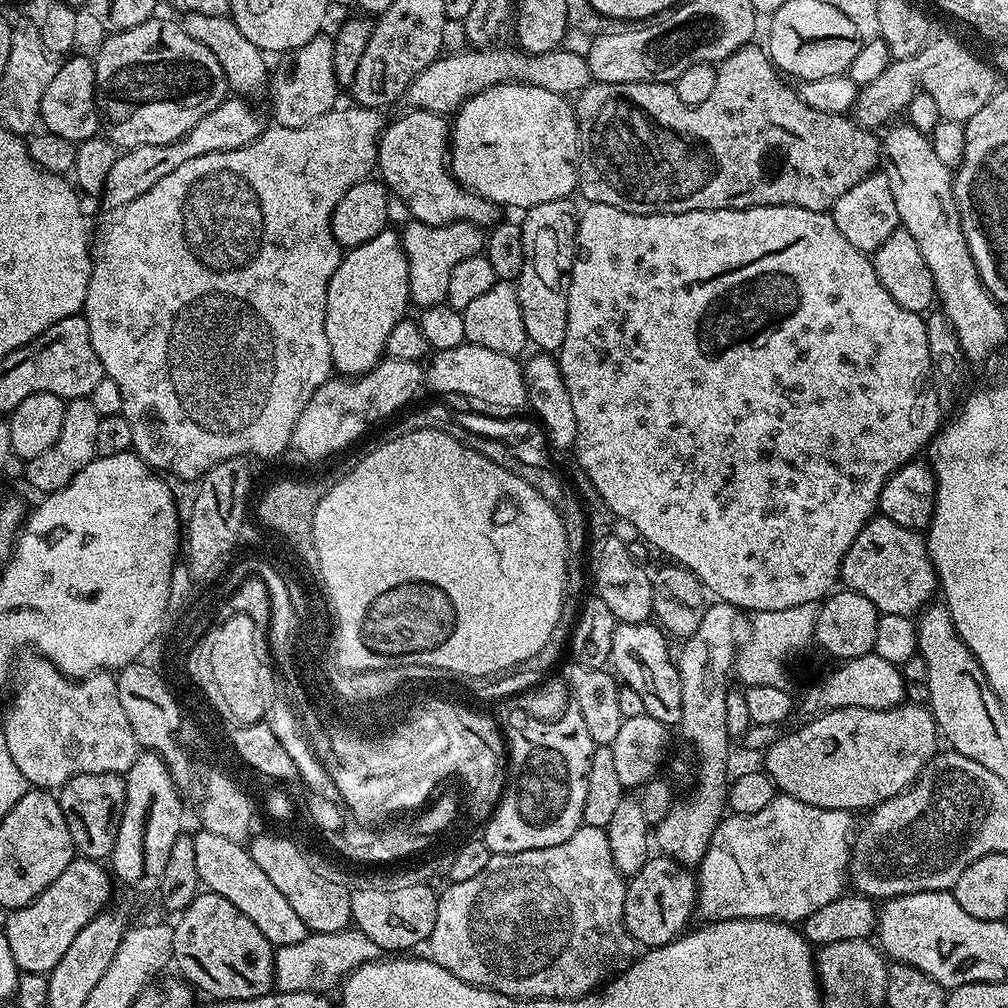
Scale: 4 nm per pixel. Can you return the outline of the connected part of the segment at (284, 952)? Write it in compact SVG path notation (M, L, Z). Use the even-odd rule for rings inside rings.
M355 926L342 929L341 932L326 934L314 932L302 942L294 942L294 946L282 946L274 952L275 987L281 992L318 992L331 993L343 985L355 968L363 964L370 964L381 959L382 950L362 934L362 930Z

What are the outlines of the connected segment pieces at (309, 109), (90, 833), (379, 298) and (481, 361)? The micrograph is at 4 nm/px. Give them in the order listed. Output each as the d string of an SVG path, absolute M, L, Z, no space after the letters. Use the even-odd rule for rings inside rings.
M327 35L316 36L306 46L295 48L285 55L280 65L270 72L270 89L272 88L272 112L276 115L275 123L282 128L306 126L314 118L331 112L337 107L336 92L338 85L334 74L334 50Z
M118 772L75 776L59 789L58 799L77 853L81 857L97 862L107 861L118 838L118 826L122 822L122 810L126 802L124 776Z
M382 231L370 242L347 249L330 278L326 294L326 342L330 342L333 369L341 377L363 376L380 363L390 330L409 315L408 263L400 244L400 232L392 231Z
M467 342L454 350L436 352L427 361L426 384L436 392L445 392L448 396L469 396L470 399L481 400L492 408L520 408L528 404L521 361L514 356L486 350L486 346Z

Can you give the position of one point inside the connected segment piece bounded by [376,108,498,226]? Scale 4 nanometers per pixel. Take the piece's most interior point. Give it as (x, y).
(413, 154)

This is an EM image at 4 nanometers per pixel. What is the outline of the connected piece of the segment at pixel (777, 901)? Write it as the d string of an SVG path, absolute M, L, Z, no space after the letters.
M783 794L776 795L770 806L766 806L766 810L758 810L758 814L725 815L710 838L710 847L700 860L695 877L695 911L701 916L701 921L802 922L814 914L814 910L822 910L822 906L845 895L846 877L850 872L850 841L854 836L852 818L852 812L810 806L806 802L798 802L798 798Z

